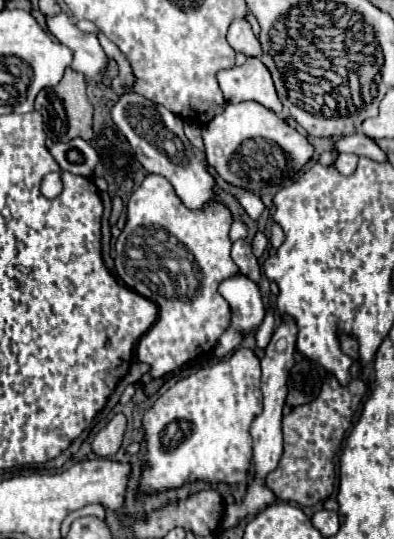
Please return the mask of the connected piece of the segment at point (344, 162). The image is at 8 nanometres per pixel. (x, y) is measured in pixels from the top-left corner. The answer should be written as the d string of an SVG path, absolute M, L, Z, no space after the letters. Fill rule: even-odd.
M344 154L344 156L338 156L336 158L336 170L344 176L350 176L356 172L356 166L358 166L358 158L354 154Z

